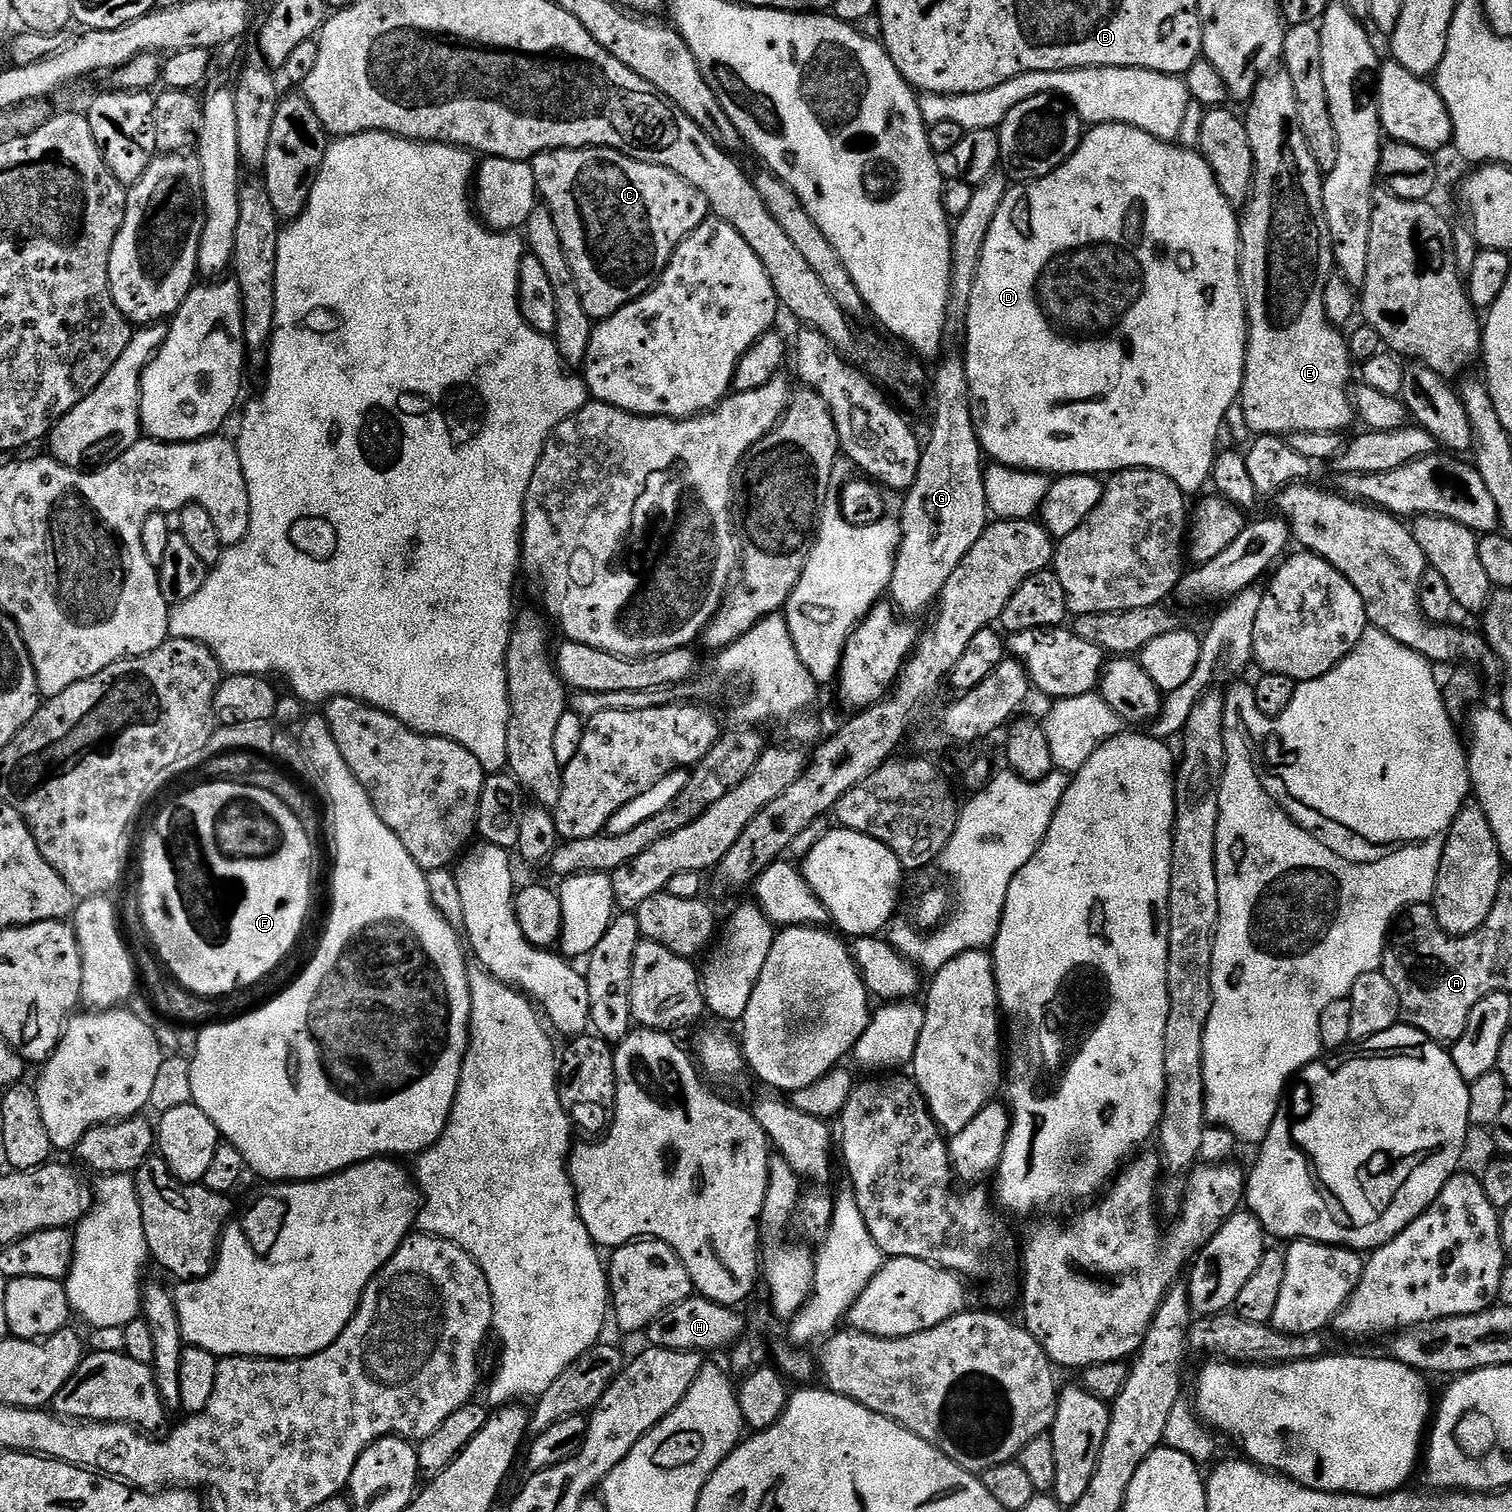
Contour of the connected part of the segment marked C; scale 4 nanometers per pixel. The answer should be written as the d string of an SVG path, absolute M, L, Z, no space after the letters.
M560 148L557 152L543 152L533 156L530 163L534 170L539 199L543 207L550 210L554 218L554 226L558 226L558 238L562 238L562 250L566 250L566 262L570 262L570 270L574 274L574 286L578 290L578 298L582 298L582 310L586 310L586 314L594 322L610 318L618 310L622 310L622 306L646 295L652 289L653 284L660 279L676 247L710 216L706 198L702 198L702 194L698 194L698 190L694 190L690 182L678 178L678 174L674 174L669 168L638 162L626 154L615 152L613 148Z

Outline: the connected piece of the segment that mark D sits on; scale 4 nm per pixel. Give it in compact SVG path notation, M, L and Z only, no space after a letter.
M1098 124L1089 127L1080 137L1078 150L1058 166L1050 174L1037 180L1017 183L1009 187L1006 198L1002 198L1002 206L998 206L998 214L994 214L994 222L990 225L990 234L986 234L986 246L982 246L982 262L978 266L978 282L974 282L974 294L970 294L968 303L968 319L962 325L964 336L964 369L968 379L968 402L972 407L972 422L976 427L976 436L980 439L983 455L989 461L1005 464L1008 468L1022 468L1026 472L1042 472L1061 476L1100 476L1115 474L1125 468L1149 468L1166 474L1186 494L1200 492L1209 487L1212 468L1218 455L1216 443L1220 440L1220 427L1228 416L1232 404L1237 403L1240 387L1244 381L1244 367L1248 353L1248 311L1244 301L1244 291L1240 281L1240 221L1237 209L1222 194L1206 158L1199 151L1185 148L1176 142L1159 140L1154 134L1146 134L1146 130L1138 130L1125 124Z

